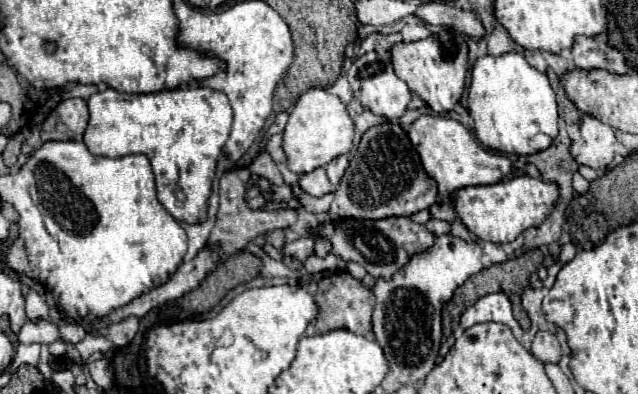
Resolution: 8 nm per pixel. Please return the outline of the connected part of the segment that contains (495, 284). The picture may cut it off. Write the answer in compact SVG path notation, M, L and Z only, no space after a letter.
M534 248L534 250L530 250L530 252L526 252L526 254L522 254L520 258L514 258L514 260L508 260L508 262L502 262L502 264L492 264L492 266L488 266L488 268L484 268L482 272L484 274L478 274L478 276L472 276L468 279L468 282L462 286L462 288L458 288L458 294L454 294L454 298L447 303L445 307L445 311L450 311L456 304L462 304L464 300L468 302L468 304L472 304L472 302L476 302L480 296L484 296L484 294L488 294L488 292L506 292L508 294L508 298L510 298L510 302L512 302L512 310L514 310L514 314L516 314L516 320L518 320L518 324L524 328L524 330L528 330L530 328L530 318L526 316L526 312L524 312L524 308L522 308L522 304L520 304L520 292L524 290L529 285L529 278L532 272L536 272L536 268L542 264L542 252L538 250L538 248Z

